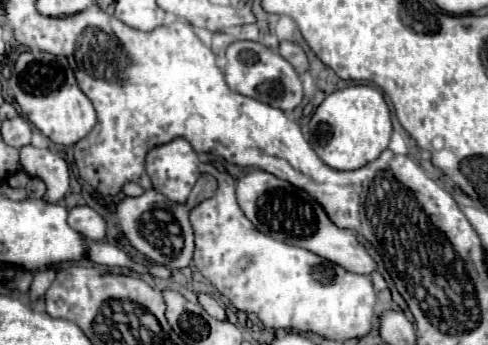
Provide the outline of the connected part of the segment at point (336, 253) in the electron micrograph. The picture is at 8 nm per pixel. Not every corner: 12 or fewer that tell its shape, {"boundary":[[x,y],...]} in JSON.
{"boundary":[[255,169],[237,201],[261,233],[357,275],[377,261],[307,191]]}

